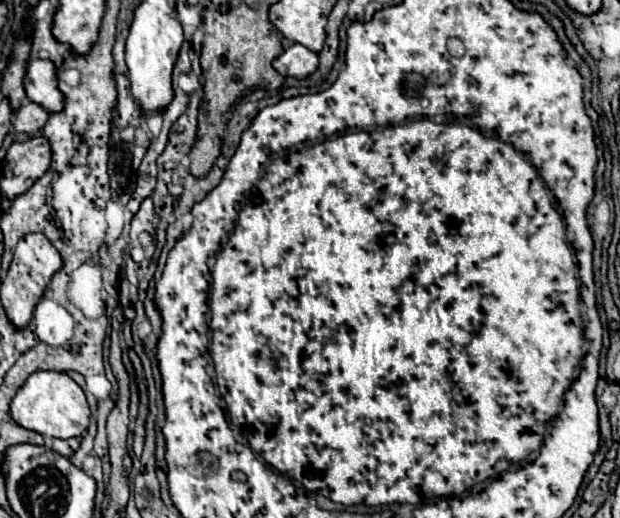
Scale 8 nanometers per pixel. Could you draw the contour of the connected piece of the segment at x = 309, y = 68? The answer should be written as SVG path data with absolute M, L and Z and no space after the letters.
M293 44L289 50L285 50L275 62L273 68L281 74L281 76L291 76L291 78L307 78L311 76L319 66L319 58L315 52L307 50L301 44Z

